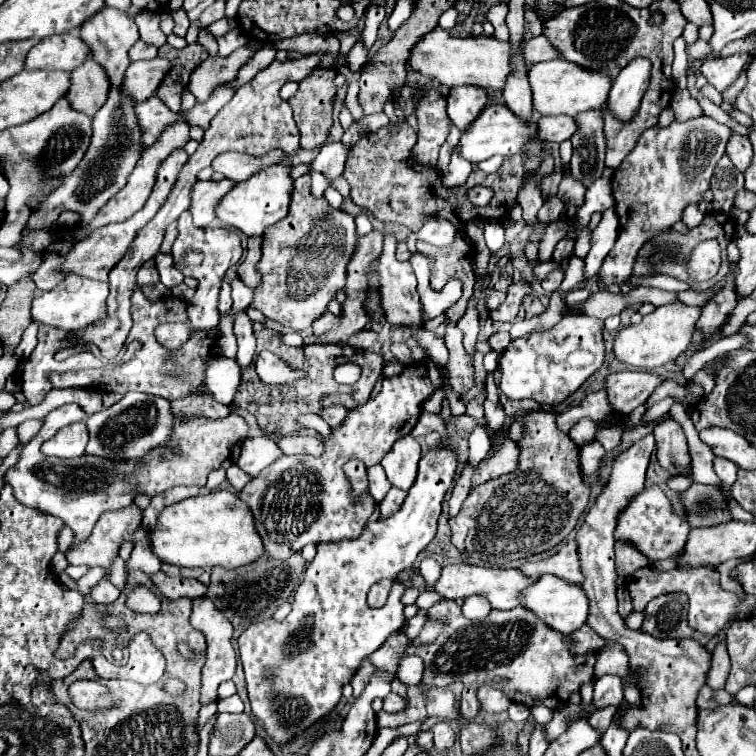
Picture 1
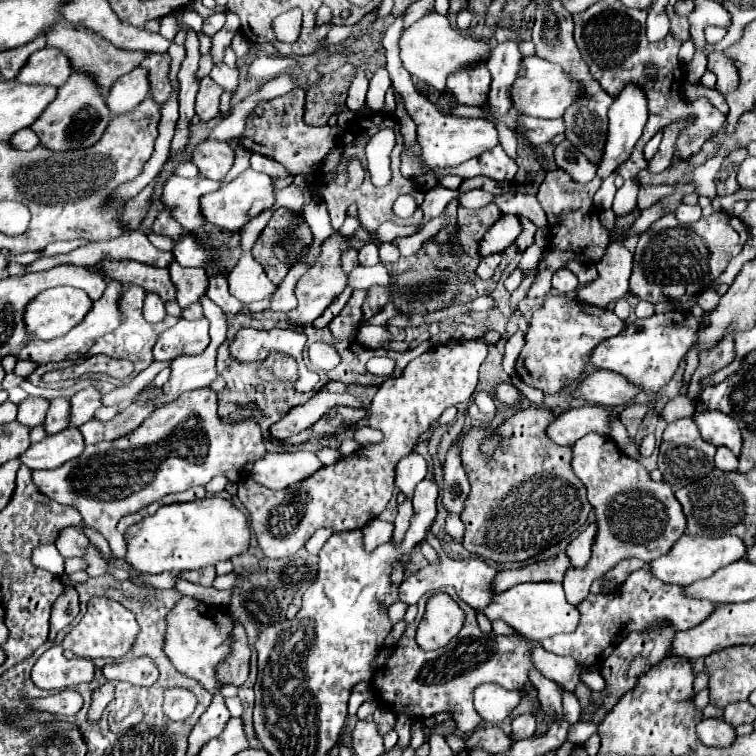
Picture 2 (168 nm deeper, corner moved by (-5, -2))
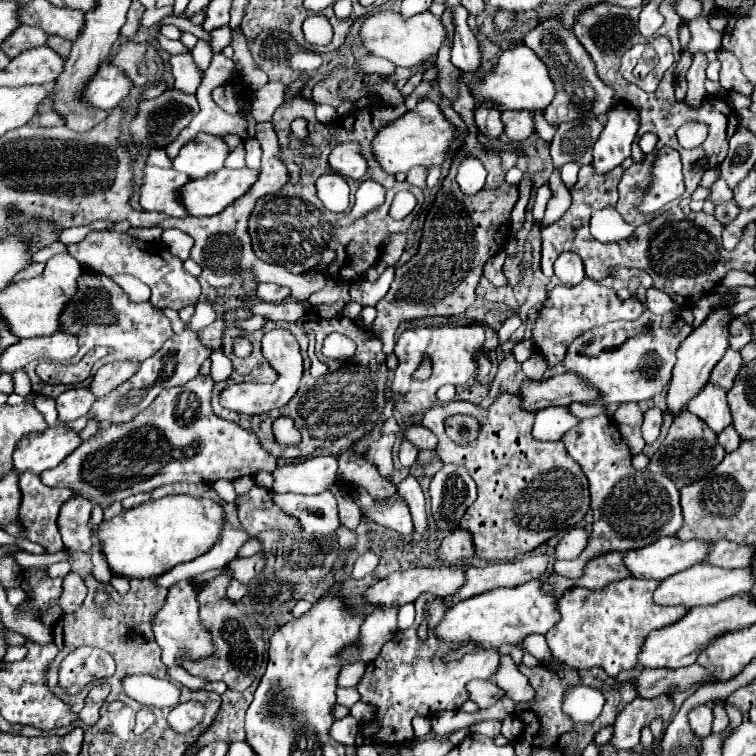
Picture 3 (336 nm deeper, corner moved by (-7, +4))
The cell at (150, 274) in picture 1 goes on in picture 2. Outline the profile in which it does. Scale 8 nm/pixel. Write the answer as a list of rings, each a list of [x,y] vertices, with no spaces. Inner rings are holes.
[[[150,293],[146,295],[146,301],[144,301],[144,319],[148,323],[160,323],[164,317],[166,317],[166,309],[164,309],[164,303],[158,299],[158,295]]]

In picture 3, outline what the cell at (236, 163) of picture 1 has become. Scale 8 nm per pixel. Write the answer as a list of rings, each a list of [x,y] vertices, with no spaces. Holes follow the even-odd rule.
[[[200,133],[180,149],[174,159],[174,169],[188,173],[192,179],[200,179],[222,169],[228,155],[230,149],[222,137]]]

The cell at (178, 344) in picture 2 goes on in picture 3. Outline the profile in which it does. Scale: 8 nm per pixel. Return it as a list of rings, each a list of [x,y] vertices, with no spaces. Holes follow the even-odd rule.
[[[186,325],[182,333],[174,333],[168,341],[164,341],[164,345],[152,357],[148,357],[148,361],[142,363],[142,367],[138,369],[138,373],[134,373],[128,381],[124,381],[122,385],[118,385],[108,395],[100,397],[96,401],[96,405],[92,405],[90,415],[94,419],[98,419],[102,425],[130,421],[140,411],[144,411],[164,389],[176,387],[176,385],[184,385],[186,381],[190,381],[192,377],[196,377],[198,369],[200,369],[200,363],[204,359],[208,359],[210,353],[212,351],[206,349],[206,345],[202,345],[198,333],[192,331]]]

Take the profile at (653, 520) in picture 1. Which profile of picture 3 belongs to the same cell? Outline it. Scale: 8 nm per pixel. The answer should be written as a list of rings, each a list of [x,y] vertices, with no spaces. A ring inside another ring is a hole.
[[[606,415],[584,419],[562,437],[562,443],[566,445],[570,457],[582,467],[588,477],[592,497],[590,507],[594,511],[592,533],[584,553],[574,561],[554,561],[554,571],[562,577],[576,579],[584,569],[584,561],[590,561],[592,557],[610,551],[626,553],[628,549],[642,549],[660,537],[674,535],[682,527],[678,487],[664,475],[636,471],[632,467],[630,449],[620,437],[622,435],[616,423]]]

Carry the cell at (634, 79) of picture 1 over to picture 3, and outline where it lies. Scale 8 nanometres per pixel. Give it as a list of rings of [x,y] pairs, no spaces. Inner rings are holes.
[[[618,103],[608,111],[604,129],[594,145],[594,171],[612,171],[626,157],[630,157],[630,147],[640,129],[640,117],[634,105]]]

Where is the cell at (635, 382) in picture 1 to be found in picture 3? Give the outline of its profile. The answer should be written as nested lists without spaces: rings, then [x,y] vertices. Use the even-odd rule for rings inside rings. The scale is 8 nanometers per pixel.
[[[572,373],[554,375],[548,381],[522,383],[522,403],[524,409],[540,411],[548,405],[570,405],[570,403],[588,403],[596,401],[596,389],[584,385],[580,377]]]

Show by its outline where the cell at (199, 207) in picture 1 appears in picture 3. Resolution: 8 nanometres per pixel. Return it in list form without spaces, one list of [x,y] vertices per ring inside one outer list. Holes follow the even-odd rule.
[[[148,165],[140,187],[140,205],[144,211],[160,211],[170,217],[188,217],[188,209],[180,201],[180,189],[190,181],[186,173],[176,169],[160,169]]]

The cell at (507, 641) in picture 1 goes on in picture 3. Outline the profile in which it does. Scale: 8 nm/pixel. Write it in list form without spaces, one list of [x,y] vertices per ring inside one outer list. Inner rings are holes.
[[[420,597],[416,605],[416,623],[396,635],[382,647],[380,655],[368,663],[364,677],[358,683],[358,691],[364,703],[376,707],[376,719],[380,721],[380,731],[374,739],[386,741],[390,745],[410,741],[414,737],[410,721],[416,715],[432,715],[446,709],[458,709],[470,699],[466,683],[470,679],[492,679],[500,665],[498,649],[484,649],[472,643],[464,643],[458,649],[450,649],[444,641],[434,637],[434,627],[442,619],[448,605],[442,597]],[[424,605],[430,605],[428,641],[422,645],[416,635],[416,627],[424,617]]]

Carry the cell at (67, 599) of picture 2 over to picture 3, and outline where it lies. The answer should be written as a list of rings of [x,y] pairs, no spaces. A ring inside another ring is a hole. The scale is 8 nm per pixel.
[[[68,573],[64,577],[64,585],[62,585],[62,595],[60,595],[60,609],[62,609],[62,615],[68,615],[68,613],[74,613],[84,597],[86,597],[86,585],[82,581],[82,577],[78,573]]]

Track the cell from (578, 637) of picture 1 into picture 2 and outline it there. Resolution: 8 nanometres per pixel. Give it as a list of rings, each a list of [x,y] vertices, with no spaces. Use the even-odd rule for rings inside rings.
[[[646,569],[634,571],[612,595],[588,595],[582,603],[578,603],[580,623],[574,633],[556,635],[542,641],[546,651],[556,655],[570,655],[582,667],[596,667],[598,661],[608,657],[618,645],[618,635],[628,635],[632,631],[650,631],[656,623],[666,621],[676,631],[686,631],[696,627],[714,611],[714,603],[698,601],[698,599],[682,599],[682,587],[658,583],[654,575]]]

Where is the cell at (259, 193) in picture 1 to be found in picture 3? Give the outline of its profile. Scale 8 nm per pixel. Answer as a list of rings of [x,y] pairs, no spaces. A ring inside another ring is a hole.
[[[220,169],[204,179],[192,179],[180,189],[182,203],[194,217],[210,217],[222,213],[238,197],[248,193],[256,183],[256,169]]]

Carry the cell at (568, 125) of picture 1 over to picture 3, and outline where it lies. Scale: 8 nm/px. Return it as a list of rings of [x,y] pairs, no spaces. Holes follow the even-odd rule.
[[[502,111],[502,121],[510,141],[526,141],[536,133],[534,113],[530,111]]]

